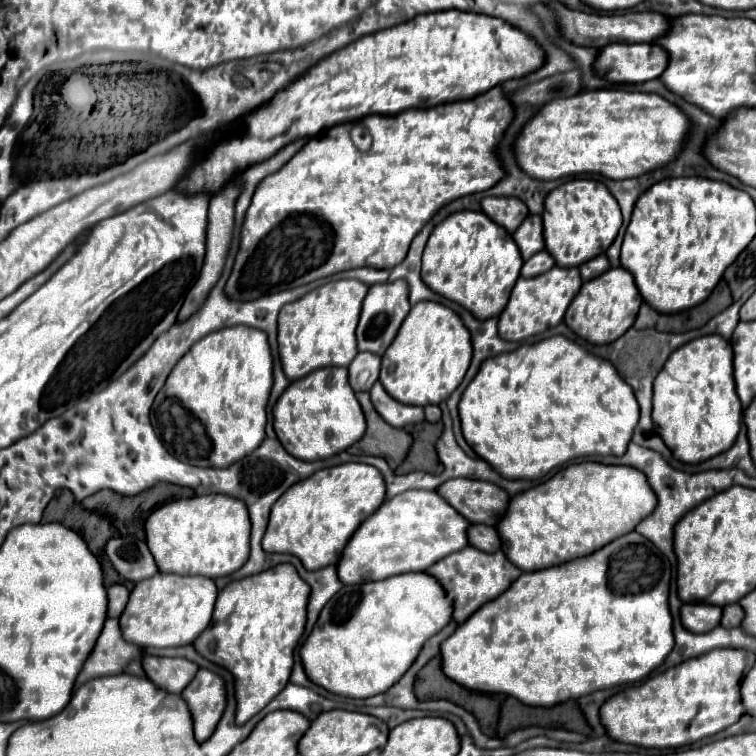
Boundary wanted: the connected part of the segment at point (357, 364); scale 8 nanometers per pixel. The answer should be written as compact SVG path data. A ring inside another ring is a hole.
M359 352L355 360L349 364L349 382L353 390L369 390L379 380L379 368L381 368L381 356L375 356L371 352ZM363 370L369 372L369 380L365 384L359 384L357 376Z

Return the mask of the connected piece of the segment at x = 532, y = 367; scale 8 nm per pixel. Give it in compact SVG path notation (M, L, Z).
M551 336L551 338L545 338L537 344L519 346L513 352L503 352L499 356L483 360L477 376L471 380L471 384L463 392L463 398L459 402L459 416L461 416L463 436L465 436L467 444L475 450L475 454L479 458L487 460L487 464L491 464L503 478L509 478L509 480L537 480L537 478L547 476L555 466L561 466L563 462L567 462L571 458L579 458L579 456L587 456L587 454L623 456L623 452L627 450L627 444L631 442L631 432L635 430L635 424L639 422L639 404L635 400L633 388L615 372L615 366L609 360L593 356L583 346L579 346L577 342L571 342L565 336Z

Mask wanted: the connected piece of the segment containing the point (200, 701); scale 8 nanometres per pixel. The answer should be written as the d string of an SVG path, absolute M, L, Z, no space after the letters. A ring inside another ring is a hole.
M201 668L181 696L187 700L191 714L195 714L195 738L205 742L215 732L227 706L225 680L219 674Z

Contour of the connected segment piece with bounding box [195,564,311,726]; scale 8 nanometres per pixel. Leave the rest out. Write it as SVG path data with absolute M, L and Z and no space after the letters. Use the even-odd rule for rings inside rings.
M279 564L275 568L269 568L267 572L259 572L255 576L235 580L219 592L213 620L207 626L207 632L203 632L199 640L195 640L195 650L203 654L207 660L227 668L233 674L235 696L237 696L235 720L239 726L251 720L257 712L261 712L277 696L277 692L283 690L283 684L289 682L291 668L293 668L293 652L305 632L309 594L311 594L309 584L299 578L293 564Z

